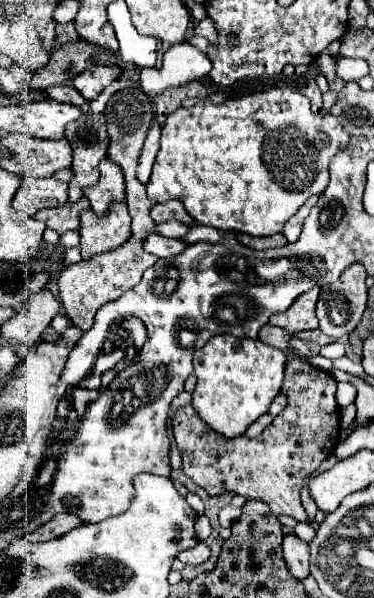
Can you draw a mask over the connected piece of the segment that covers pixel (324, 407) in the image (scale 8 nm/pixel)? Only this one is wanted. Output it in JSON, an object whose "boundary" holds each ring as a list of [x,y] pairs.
{"boundary":[[[264,324],[258,338],[268,342],[286,354],[286,376],[282,392],[286,396],[284,410],[272,420],[272,424],[258,438],[226,438],[212,430],[192,406],[180,408],[172,418],[174,438],[182,452],[182,470],[208,494],[234,492],[248,498],[264,500],[272,514],[288,514],[300,522],[310,522],[308,512],[302,506],[300,490],[304,482],[314,474],[320,464],[334,452],[340,434],[338,404],[334,398],[336,380],[314,368],[306,358],[298,356],[290,346],[290,334],[280,326]]]}

